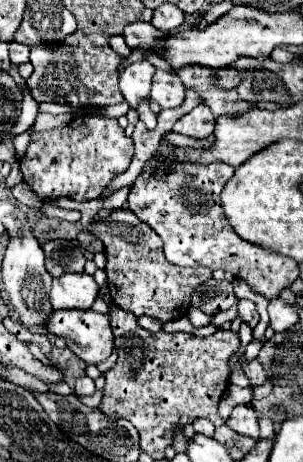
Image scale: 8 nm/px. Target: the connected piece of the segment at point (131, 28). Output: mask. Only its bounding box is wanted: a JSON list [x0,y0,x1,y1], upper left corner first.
[122,21,162,49]

